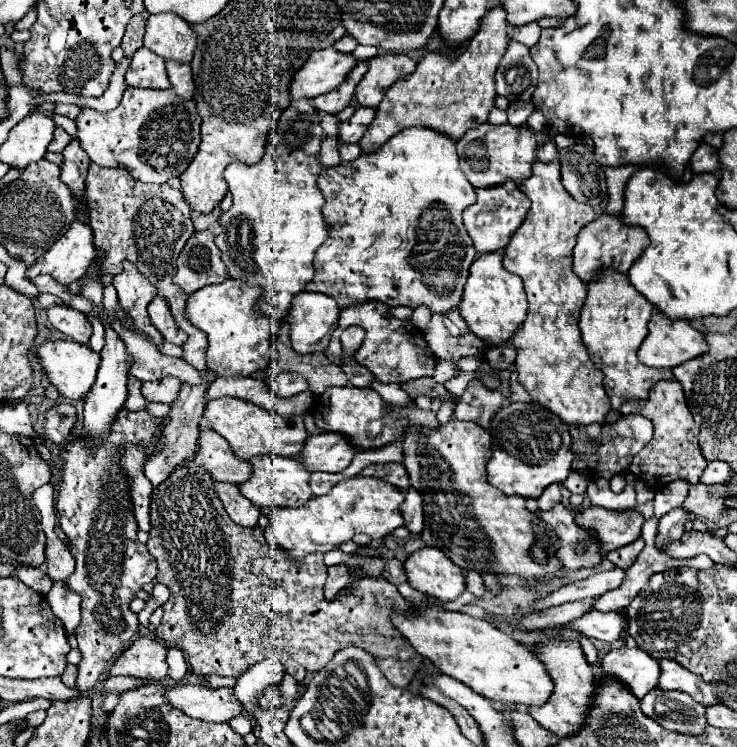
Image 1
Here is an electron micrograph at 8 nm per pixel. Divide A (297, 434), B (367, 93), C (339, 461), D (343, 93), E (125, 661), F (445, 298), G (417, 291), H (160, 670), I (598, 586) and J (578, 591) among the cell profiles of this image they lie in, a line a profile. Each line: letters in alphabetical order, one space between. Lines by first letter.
A
B
C
D
E H
F G
I J

